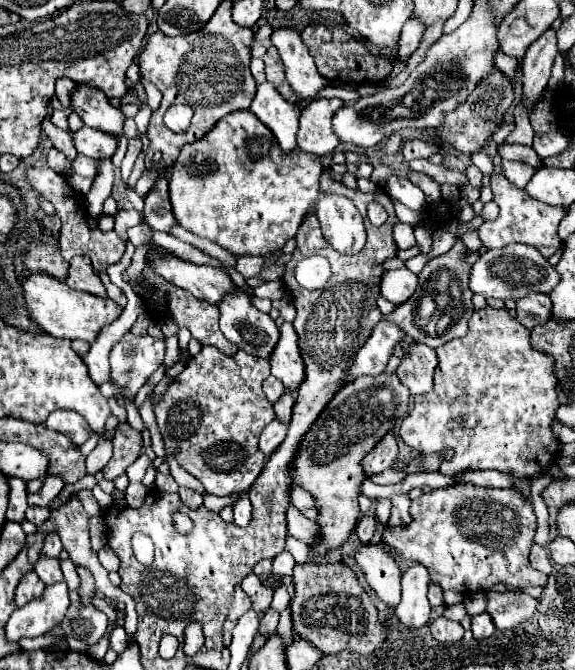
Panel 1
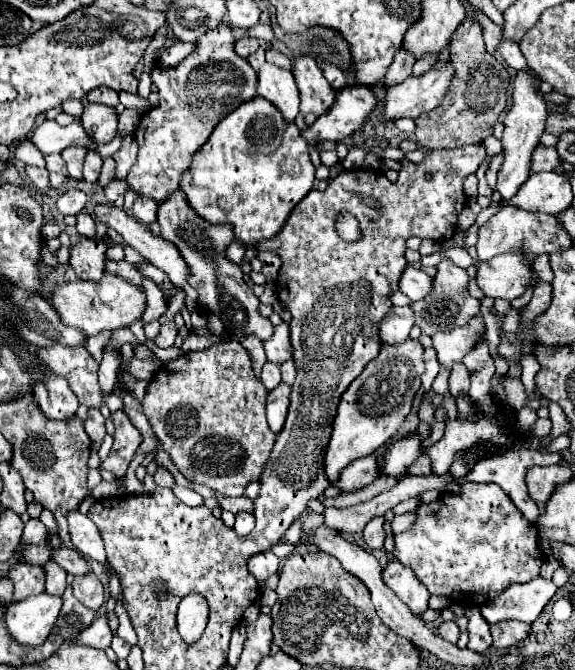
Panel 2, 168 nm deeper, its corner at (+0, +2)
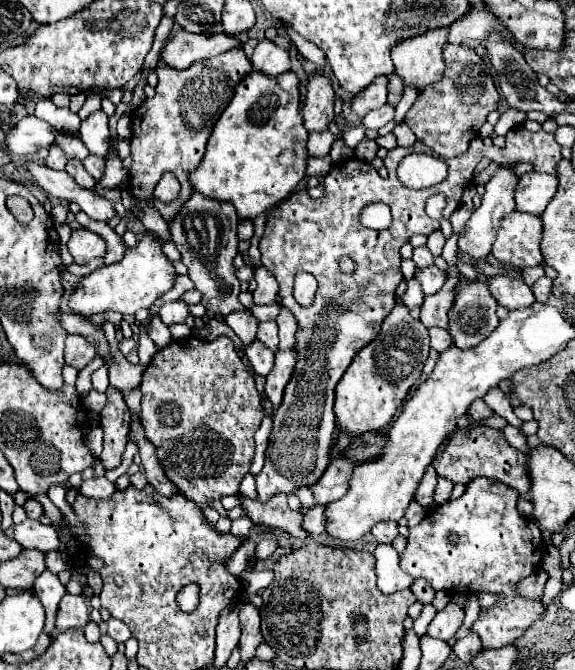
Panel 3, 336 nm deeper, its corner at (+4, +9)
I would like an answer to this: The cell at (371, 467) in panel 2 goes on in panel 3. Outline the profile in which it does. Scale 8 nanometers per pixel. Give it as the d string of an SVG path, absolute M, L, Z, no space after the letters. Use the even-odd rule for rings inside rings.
M339 459L339 461L331 461L329 467L325 469L323 477L309 485L309 489L313 491L315 503L317 505L329 505L337 499L343 497L343 493L347 491L347 481L351 479L351 471L353 471L355 463L347 461L347 459Z

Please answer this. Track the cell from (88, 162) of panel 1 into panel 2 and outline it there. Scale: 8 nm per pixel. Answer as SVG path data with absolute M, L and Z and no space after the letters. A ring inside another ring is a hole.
M87 150L85 164L83 164L83 180L95 182L101 174L101 166L103 166L103 158L95 150Z

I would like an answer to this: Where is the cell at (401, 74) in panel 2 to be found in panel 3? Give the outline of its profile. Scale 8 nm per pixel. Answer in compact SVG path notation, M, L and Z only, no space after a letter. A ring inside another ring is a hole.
M393 73L389 75L389 97L387 97L387 105L395 107L403 97L403 81L399 81L399 77L395 77Z

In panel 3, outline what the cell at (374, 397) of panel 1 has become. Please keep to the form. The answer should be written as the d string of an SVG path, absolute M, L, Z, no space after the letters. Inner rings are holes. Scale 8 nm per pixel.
M397 299L393 311L385 317L379 337L371 345L363 347L355 361L351 361L347 373L341 377L335 393L335 417L337 425L349 433L381 431L391 423L397 409L403 405L409 389L421 377L421 369L429 355L429 335L419 319L409 315L409 309Z

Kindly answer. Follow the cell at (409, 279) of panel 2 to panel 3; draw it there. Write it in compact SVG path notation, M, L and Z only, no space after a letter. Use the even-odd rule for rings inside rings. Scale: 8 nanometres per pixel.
M433 265L433 267L427 267L427 269L417 271L417 277L419 277L421 285L423 285L423 293L425 295L433 295L433 293L437 293L445 285L447 273Z

